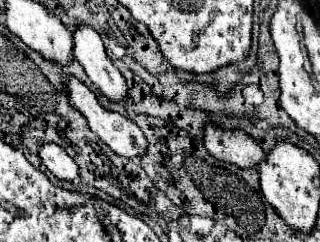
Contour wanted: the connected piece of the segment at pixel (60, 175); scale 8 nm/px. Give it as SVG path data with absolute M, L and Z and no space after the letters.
M42 143L38 147L38 155L42 159L42 163L48 167L48 171L62 181L74 181L78 177L78 165L74 163L72 157L68 157L68 153L58 147L56 143Z

